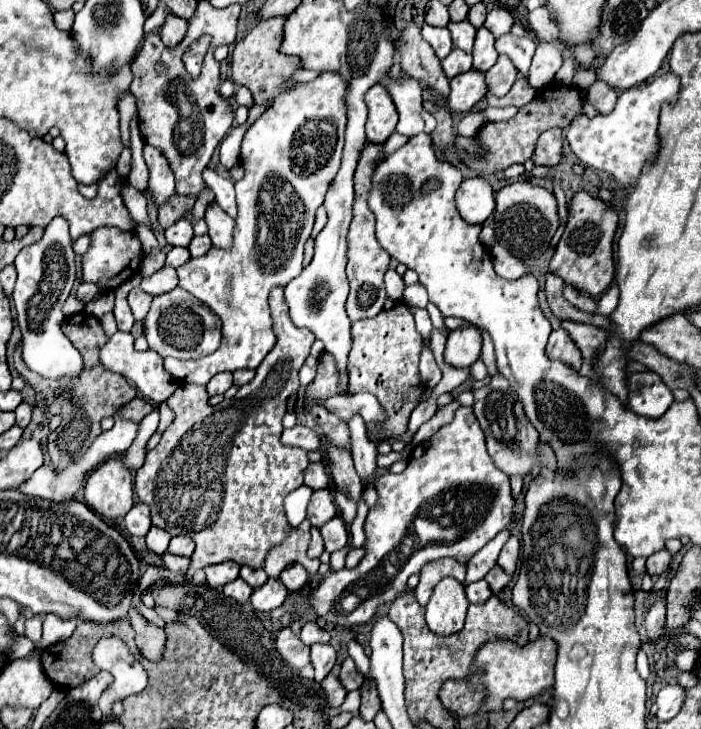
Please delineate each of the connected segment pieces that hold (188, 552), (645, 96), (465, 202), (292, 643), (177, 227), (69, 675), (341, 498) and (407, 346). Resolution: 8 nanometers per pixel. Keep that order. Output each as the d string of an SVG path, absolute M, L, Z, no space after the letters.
M173 537L171 543L169 543L169 553L173 555L181 555L181 557L191 557L193 555L193 549L195 549L195 543L189 539L189 537Z
M663 73L651 83L643 83L639 87L627 89L623 95L619 95L619 101L611 115L597 115L589 119L587 115L579 115L573 119L573 123L567 129L567 141L573 149L573 153L581 159L583 165L601 169L619 183L623 189L635 187L641 169L645 163L655 163L659 155L659 111L663 103L675 105L679 97L679 77L675 73Z
M483 177L465 179L457 189L457 209L467 223L485 223L495 209L491 185Z
M289 627L281 629L275 643L277 643L277 651L291 667L301 669L309 663L309 647L303 645L303 641L297 635L293 635Z
M179 219L175 225L165 229L165 239L171 247L187 247L193 239L193 227L189 219Z
M81 621L77 625L75 633L67 641L55 643L43 651L43 669L47 671L49 679L59 687L75 687L75 685L81 685L94 677L99 673L99 669L93 665L92 652L99 639L103 639L107 635L115 635L115 637L123 639L123 643L127 643L129 649L135 647L135 631L127 621L123 621L123 623L117 621L117 623L109 623L109 625L97 625L97 623L83 623Z
M335 493L335 503L337 503L339 511L341 511L343 521L345 521L347 525L351 525L353 517L355 517L355 511L357 511L357 505L355 505L351 499L347 499L345 495L341 495L341 493Z
M397 303L389 311L383 309L371 319L361 319L353 323L353 349L347 363L347 391L375 395L387 415L385 421L379 421L377 433L367 433L373 443L395 439L407 431L409 415L419 405L425 387L421 385L423 381L419 375L421 349L423 337L415 329L413 313L405 303Z

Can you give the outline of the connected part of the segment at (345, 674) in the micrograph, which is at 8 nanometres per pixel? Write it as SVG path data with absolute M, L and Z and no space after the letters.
M347 657L341 665L341 675L339 675L341 683L345 685L347 692L353 691L353 689L359 689L361 685L357 685L357 673L355 673L355 663L351 657Z

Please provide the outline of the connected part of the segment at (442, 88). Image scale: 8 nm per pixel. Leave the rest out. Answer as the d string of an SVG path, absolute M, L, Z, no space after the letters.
M409 23L403 29L403 41L403 51L397 51L397 61L403 71L409 77L435 87L443 97L447 97L449 79L441 69L439 57L433 53L431 45L421 37L421 25Z

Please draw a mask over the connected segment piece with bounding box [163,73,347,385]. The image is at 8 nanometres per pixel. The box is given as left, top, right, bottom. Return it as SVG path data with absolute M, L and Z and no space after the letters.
M323 73L315 81L299 83L295 89L281 93L273 105L247 129L241 141L241 163L245 167L245 177L235 183L239 215L235 219L233 249L223 251L211 247L207 255L189 259L179 273L179 287L199 297L213 313L221 317L223 339L221 347L197 361L179 361L165 357L165 371L171 373L181 383L205 385L215 373L237 371L237 369L257 369L265 359L269 349L275 345L273 323L269 315L267 295L275 285L287 285L293 277L303 271L303 245L311 235L315 211L323 203L327 185L339 171L341 151L347 127L347 81L339 73Z

